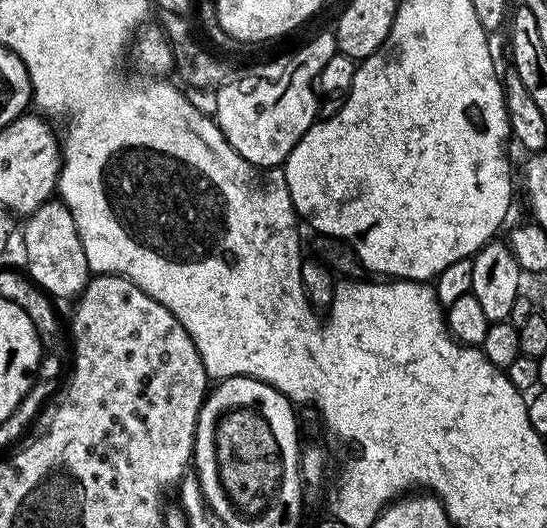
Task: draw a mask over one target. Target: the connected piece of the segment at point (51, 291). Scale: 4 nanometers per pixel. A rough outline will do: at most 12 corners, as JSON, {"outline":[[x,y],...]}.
{"outline":[[51,198],[27,215],[29,278],[75,299],[92,271],[69,209]]}

